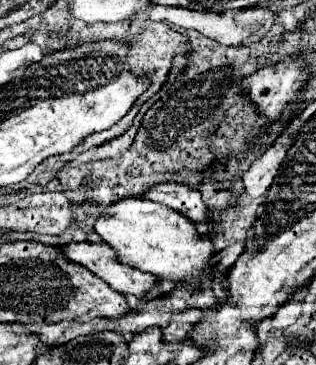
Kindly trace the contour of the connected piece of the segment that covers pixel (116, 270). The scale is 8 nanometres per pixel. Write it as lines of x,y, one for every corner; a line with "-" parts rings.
70,242
60,250
70,262
90,268
96,276
106,280
112,290
120,294
134,294
136,298
144,298
150,290
158,288
160,284
158,278
154,278
152,274
120,264
114,256
114,250
108,244

